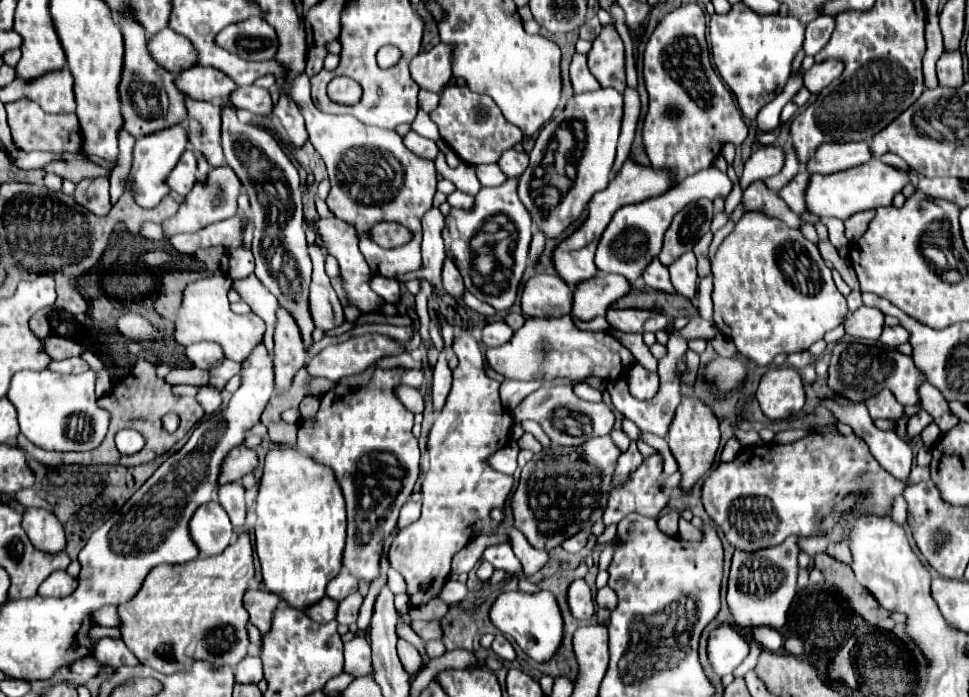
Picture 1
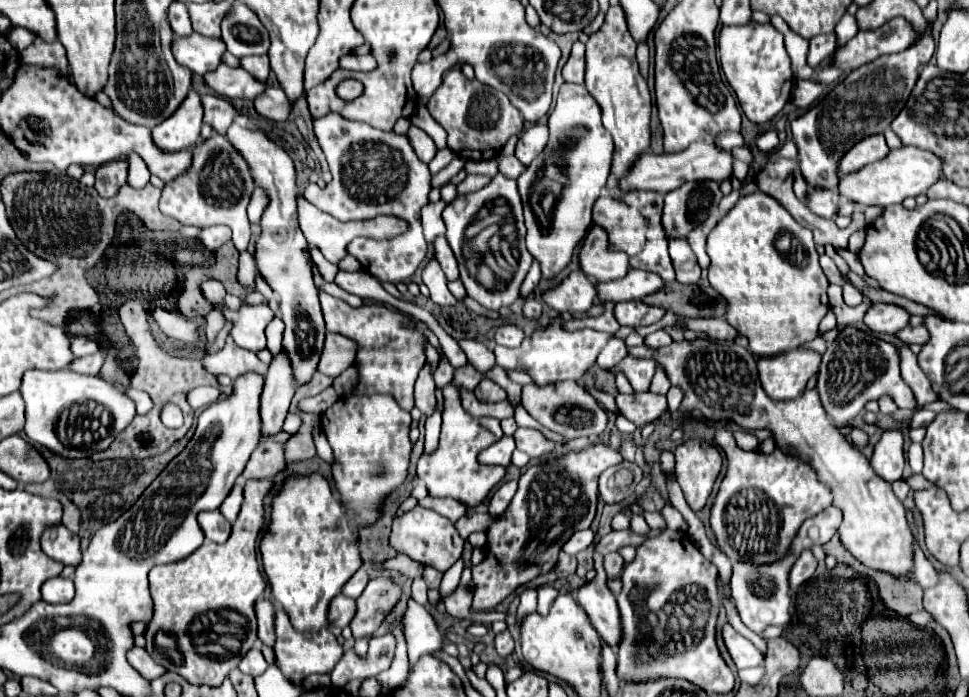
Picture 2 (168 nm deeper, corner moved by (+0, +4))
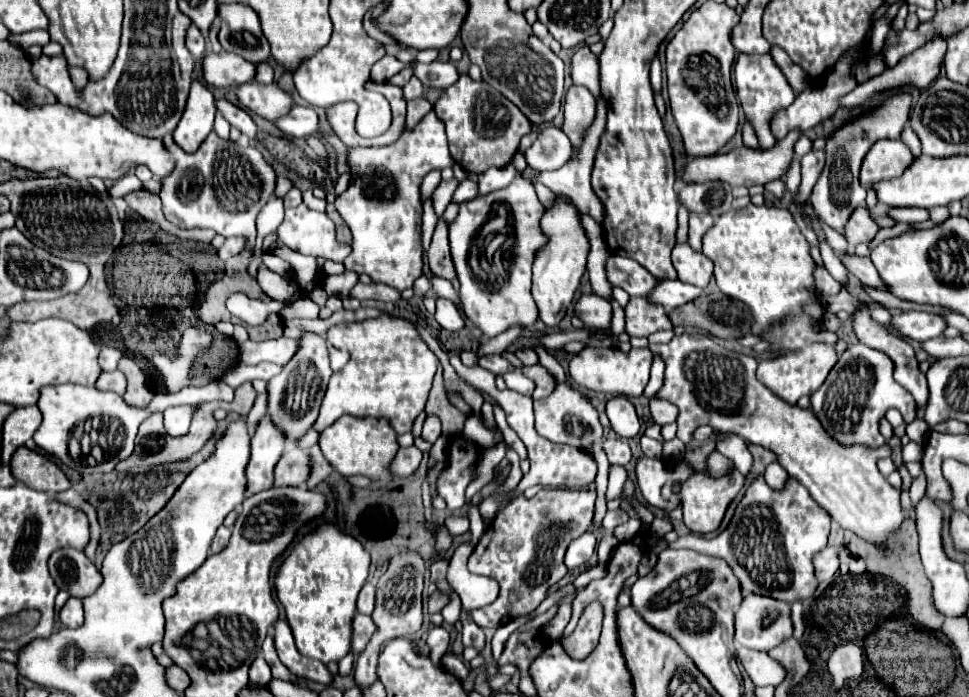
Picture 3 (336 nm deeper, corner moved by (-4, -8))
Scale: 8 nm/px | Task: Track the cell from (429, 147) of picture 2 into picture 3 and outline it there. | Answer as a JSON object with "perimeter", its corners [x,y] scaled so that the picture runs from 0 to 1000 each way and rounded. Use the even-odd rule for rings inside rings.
{"perimeter":[[[445,244],[439,255],[437,255],[437,287],[441,284],[441,281],[445,281],[447,275],[449,275],[449,270],[455,264],[455,244]]]}

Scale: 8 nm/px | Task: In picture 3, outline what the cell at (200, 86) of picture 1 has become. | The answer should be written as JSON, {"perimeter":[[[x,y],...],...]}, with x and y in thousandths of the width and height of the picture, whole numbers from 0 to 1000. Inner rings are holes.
{"perimeter":[[[255,118],[240,126],[245,143],[251,149],[251,155],[263,161],[265,166],[273,172],[286,172],[290,164],[298,161],[298,152],[302,149],[300,138],[294,135],[284,121],[267,121],[267,118]]]}

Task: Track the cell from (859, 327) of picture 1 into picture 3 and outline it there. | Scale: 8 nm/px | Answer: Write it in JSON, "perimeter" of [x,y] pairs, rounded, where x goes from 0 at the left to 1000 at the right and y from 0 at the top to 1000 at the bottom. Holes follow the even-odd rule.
{"perimeter":[[[928,448],[920,456],[920,468],[926,473],[930,485],[955,491],[959,485],[971,482],[975,473],[975,459],[967,451],[959,448]]]}

